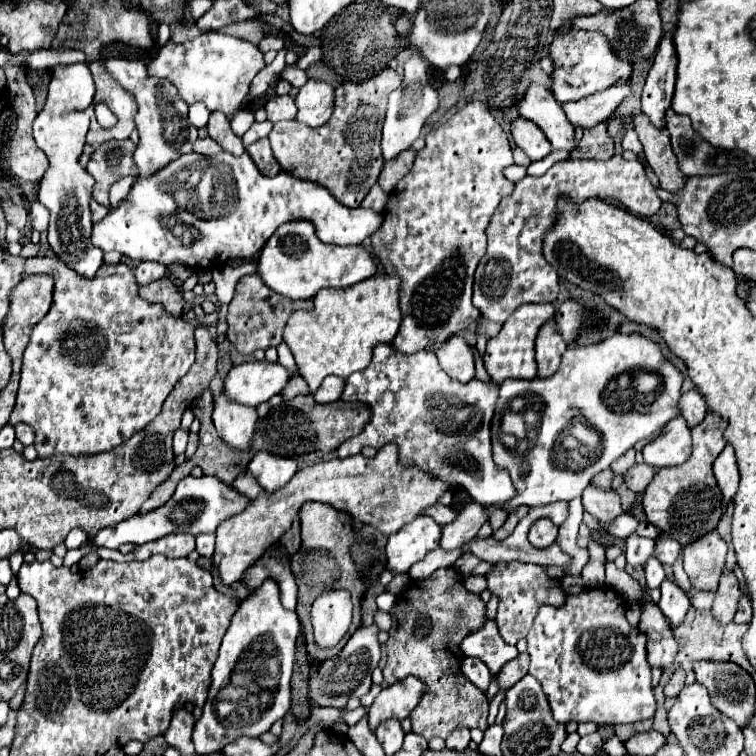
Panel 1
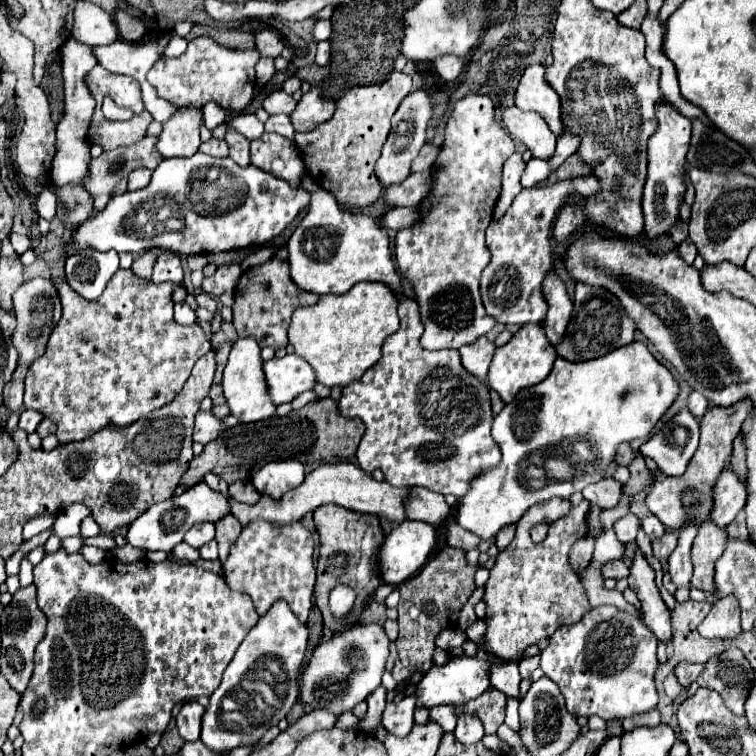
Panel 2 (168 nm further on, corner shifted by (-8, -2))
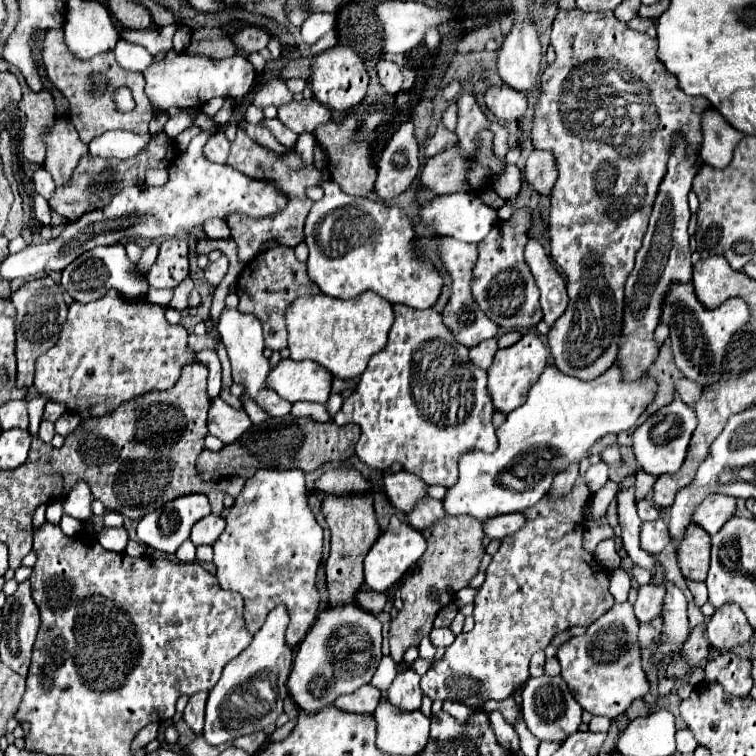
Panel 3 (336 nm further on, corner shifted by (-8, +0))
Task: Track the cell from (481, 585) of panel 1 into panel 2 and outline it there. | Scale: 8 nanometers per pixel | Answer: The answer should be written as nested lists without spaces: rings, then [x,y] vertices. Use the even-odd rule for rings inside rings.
[[[478,587],[474,593],[472,593],[472,597],[468,599],[468,603],[464,605],[463,609],[460,612],[457,626],[464,631],[466,627],[470,627],[477,620],[477,616],[475,615],[474,608],[478,601],[482,601],[482,595],[484,593],[484,587]]]

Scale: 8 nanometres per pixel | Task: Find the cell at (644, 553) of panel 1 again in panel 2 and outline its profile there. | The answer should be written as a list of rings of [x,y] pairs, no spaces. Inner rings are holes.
[[[648,515],[646,519],[642,519],[642,527],[650,539],[654,539],[656,535],[664,535],[664,531],[666,531],[666,527],[660,523],[660,519],[656,515]]]

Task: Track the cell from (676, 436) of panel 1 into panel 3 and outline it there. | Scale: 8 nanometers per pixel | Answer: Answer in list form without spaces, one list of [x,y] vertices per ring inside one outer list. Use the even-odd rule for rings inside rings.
[[[676,399],[670,405],[662,407],[658,413],[654,413],[646,423],[636,427],[636,431],[634,431],[632,449],[634,449],[634,455],[640,463],[640,467],[652,475],[676,473],[686,459],[690,437],[692,437],[696,425],[698,425],[696,413],[692,407],[684,405],[684,401]]]

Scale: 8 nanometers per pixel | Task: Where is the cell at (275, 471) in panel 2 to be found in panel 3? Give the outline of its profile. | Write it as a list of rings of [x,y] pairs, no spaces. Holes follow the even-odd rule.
[[[256,471],[236,497],[236,503],[226,517],[226,529],[212,547],[220,587],[238,591],[244,597],[248,631],[256,633],[268,613],[278,603],[284,603],[290,613],[286,643],[296,647],[312,627],[320,603],[316,571],[322,559],[322,527],[308,507],[304,471]]]

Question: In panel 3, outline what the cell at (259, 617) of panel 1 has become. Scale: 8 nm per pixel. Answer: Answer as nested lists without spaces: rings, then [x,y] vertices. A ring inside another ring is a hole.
[[[278,605],[272,613],[268,613],[266,623],[254,635],[250,647],[224,667],[222,677],[212,687],[206,703],[202,737],[210,745],[228,743],[240,735],[262,731],[266,725],[276,723],[276,719],[284,713],[282,703],[288,697],[286,681],[294,661],[294,649],[286,645],[286,627],[288,611],[284,605]]]

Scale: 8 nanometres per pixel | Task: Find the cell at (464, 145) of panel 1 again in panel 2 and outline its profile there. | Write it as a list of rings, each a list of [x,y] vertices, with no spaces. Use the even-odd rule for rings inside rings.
[[[468,93],[452,107],[446,141],[432,167],[434,189],[420,203],[424,221],[396,235],[396,263],[414,285],[424,319],[424,349],[460,349],[496,325],[484,311],[478,283],[482,269],[490,263],[484,233],[500,197],[502,165],[514,153],[514,141],[496,121],[494,111],[494,103],[482,93]]]

